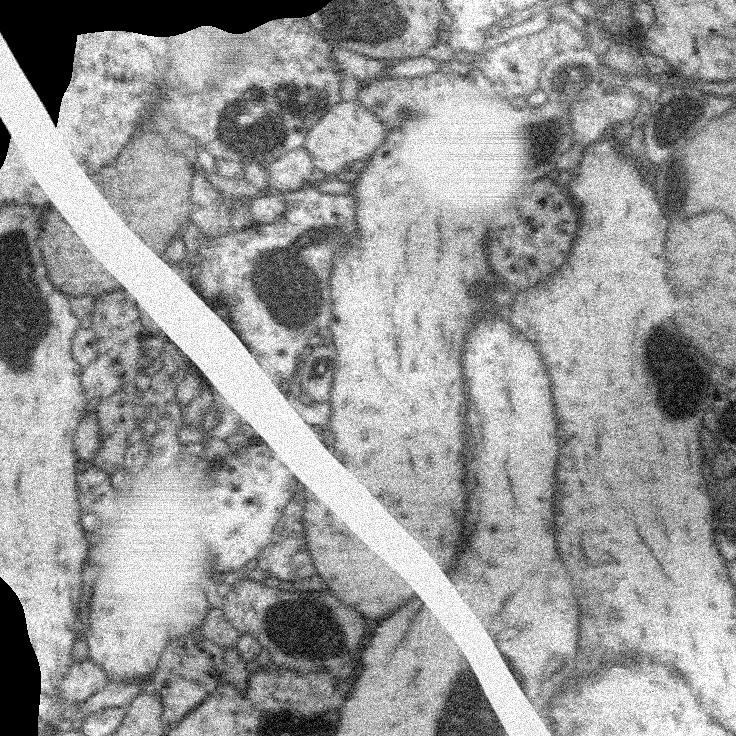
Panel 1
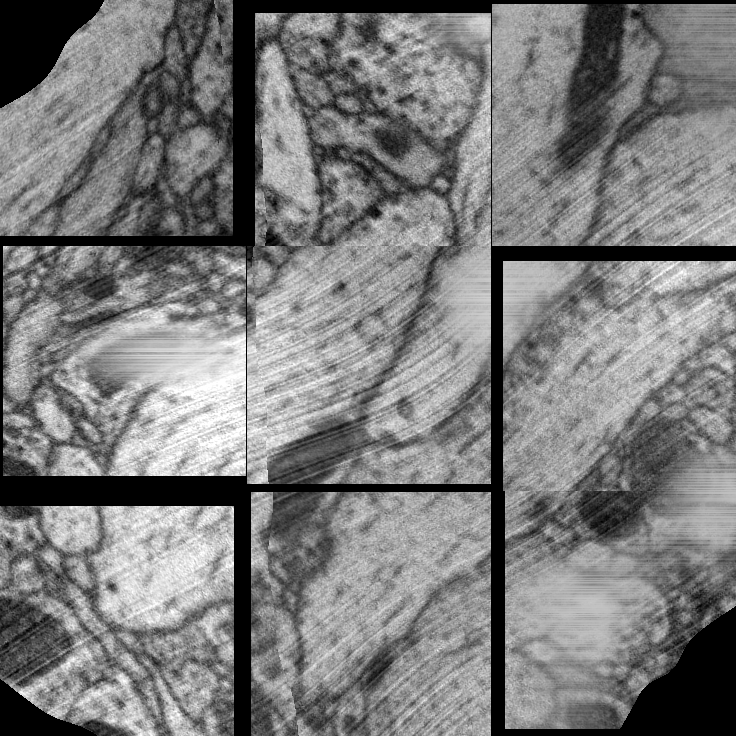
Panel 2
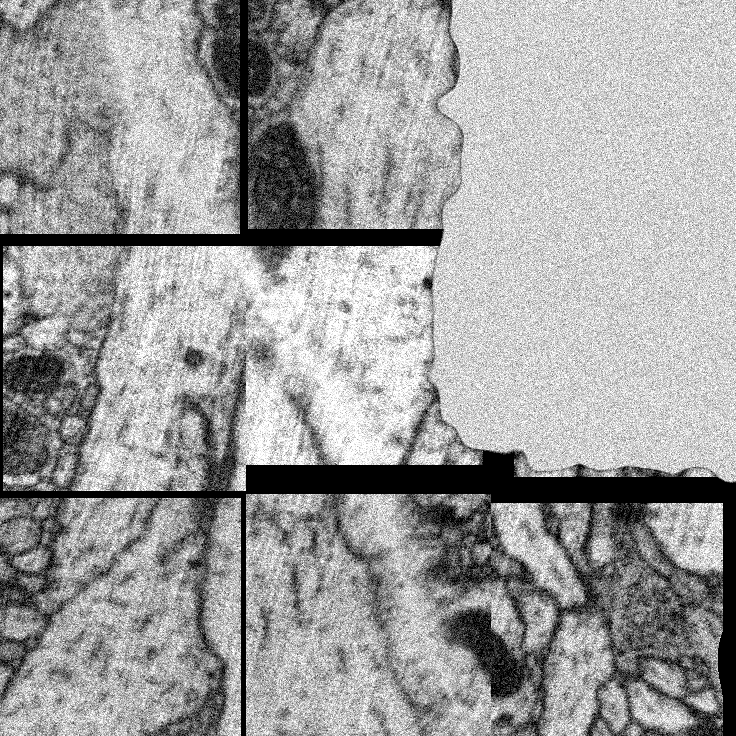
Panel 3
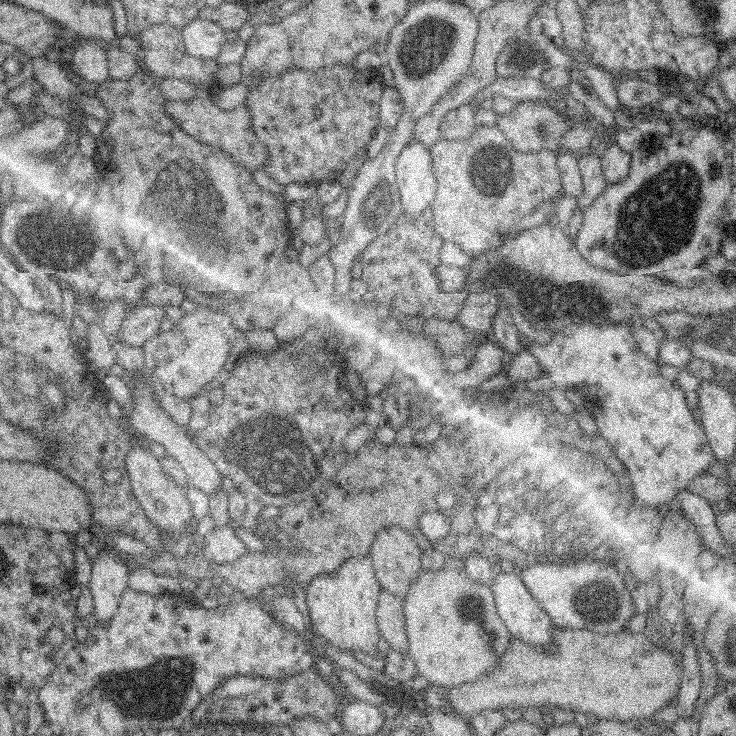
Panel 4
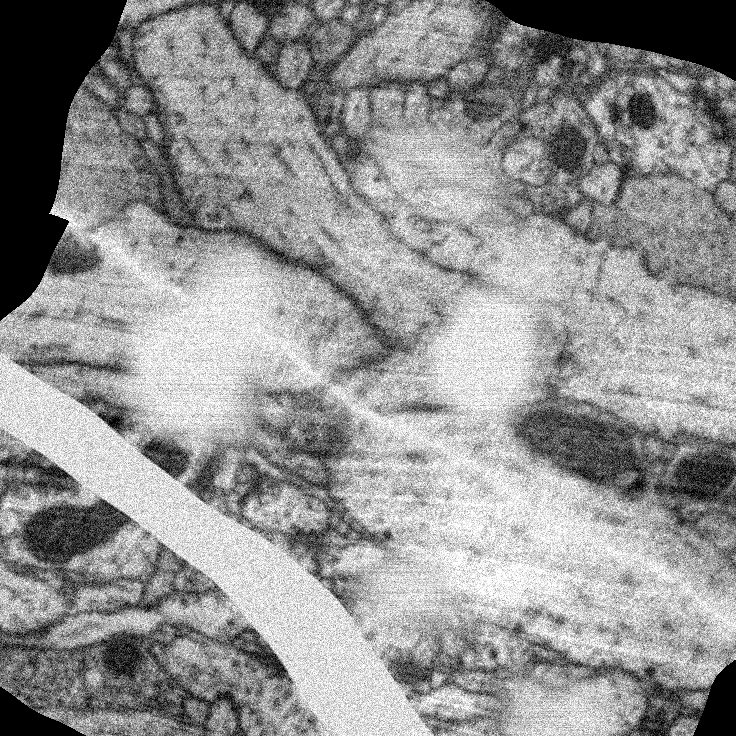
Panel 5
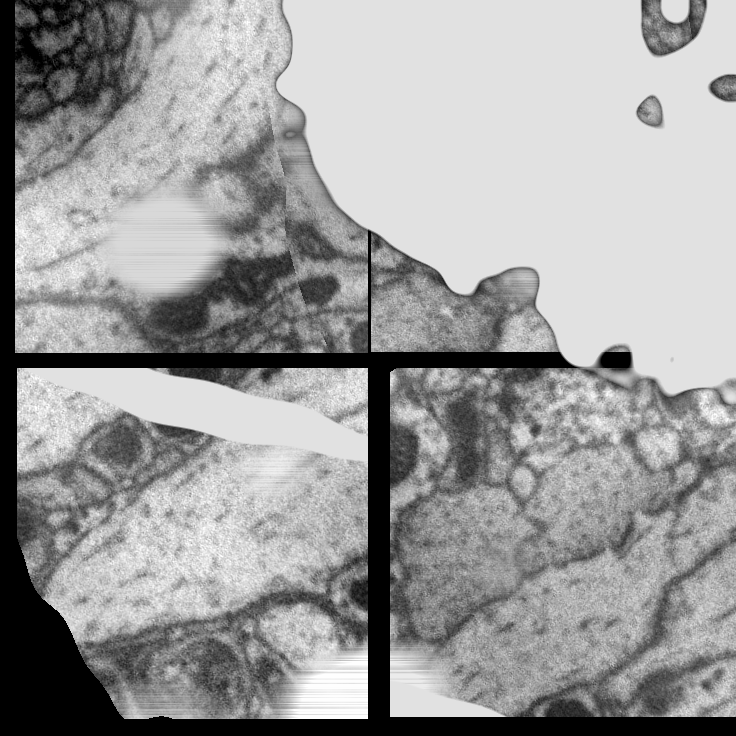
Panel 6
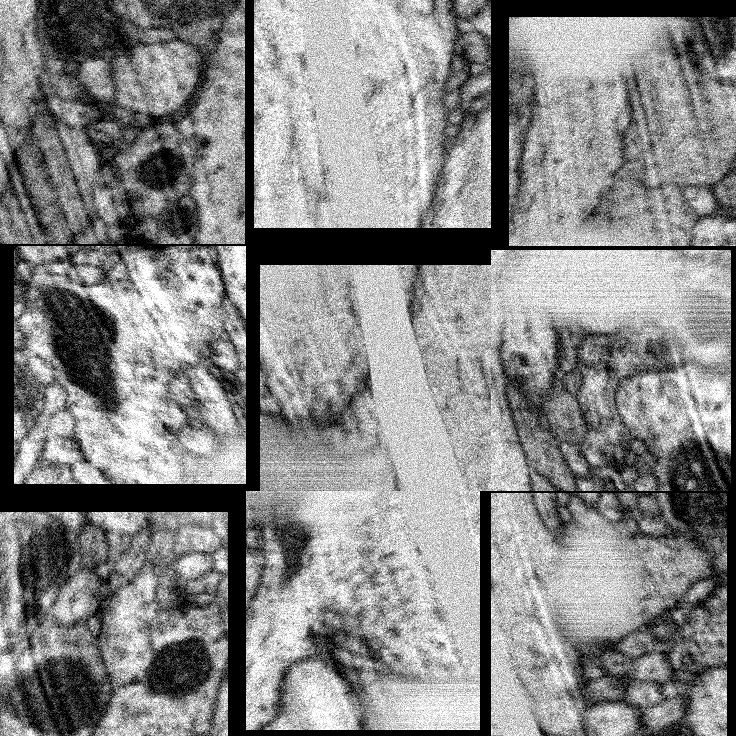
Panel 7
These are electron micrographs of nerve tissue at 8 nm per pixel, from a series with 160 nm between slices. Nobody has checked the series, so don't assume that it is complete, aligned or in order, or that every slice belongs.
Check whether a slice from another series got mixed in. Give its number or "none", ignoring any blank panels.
4

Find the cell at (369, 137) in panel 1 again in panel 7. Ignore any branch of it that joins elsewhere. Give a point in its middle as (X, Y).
(154, 78)

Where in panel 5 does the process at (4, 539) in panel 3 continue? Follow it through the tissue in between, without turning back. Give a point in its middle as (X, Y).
(385, 111)

